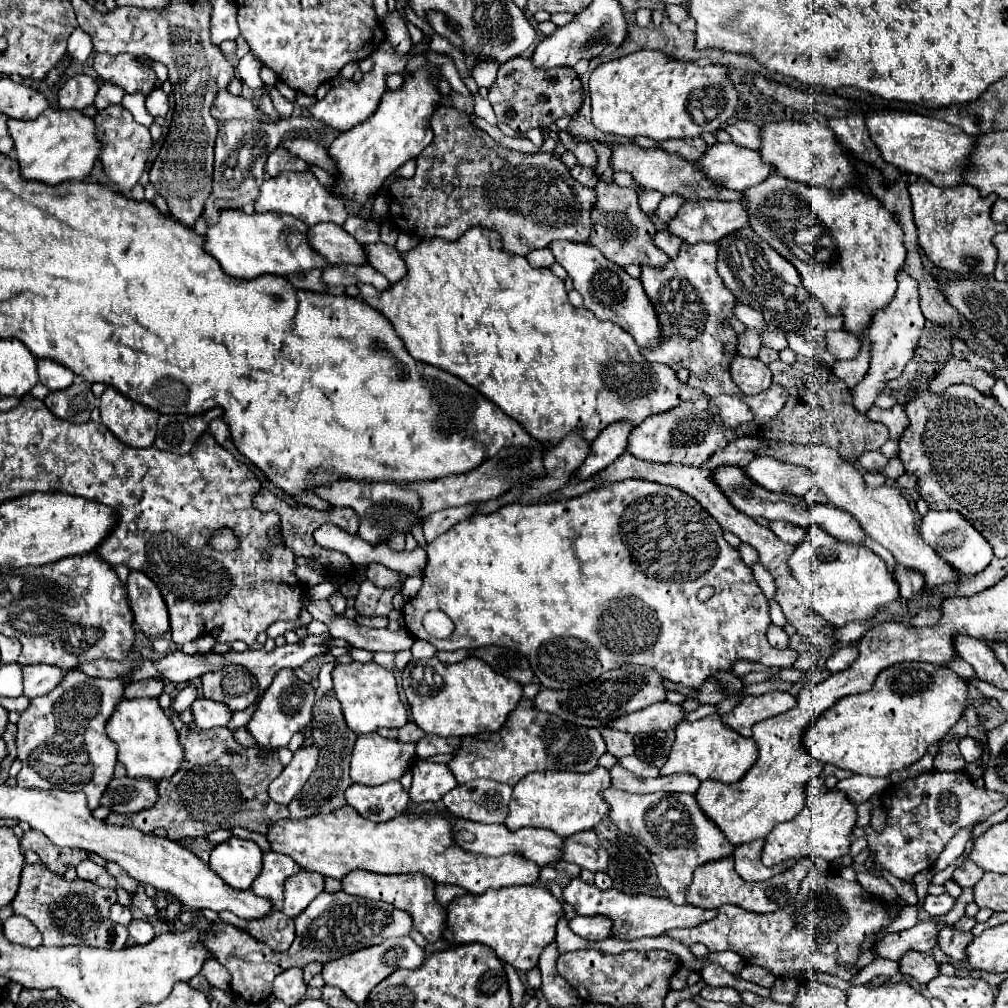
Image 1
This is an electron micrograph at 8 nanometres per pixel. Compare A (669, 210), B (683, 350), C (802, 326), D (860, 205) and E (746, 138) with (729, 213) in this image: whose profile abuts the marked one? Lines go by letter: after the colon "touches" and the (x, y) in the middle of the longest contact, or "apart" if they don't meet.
A: touches (676, 213)
B: touches (699, 242)
C: touches (732, 232)
D: touches (747, 210)
E: apart

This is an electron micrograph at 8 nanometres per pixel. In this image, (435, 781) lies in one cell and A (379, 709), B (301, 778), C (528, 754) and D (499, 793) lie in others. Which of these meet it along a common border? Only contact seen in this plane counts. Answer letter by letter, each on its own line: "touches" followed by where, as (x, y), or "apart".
A: apart
B: apart
C: touches (452, 774)
D: touches (447, 792)

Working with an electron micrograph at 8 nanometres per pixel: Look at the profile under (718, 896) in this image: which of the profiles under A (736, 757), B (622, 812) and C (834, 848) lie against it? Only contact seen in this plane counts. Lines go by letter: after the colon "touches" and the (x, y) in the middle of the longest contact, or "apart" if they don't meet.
A: apart
B: touches (697, 868)
C: touches (805, 857)

